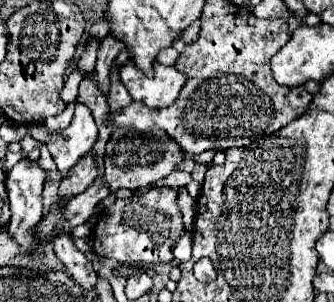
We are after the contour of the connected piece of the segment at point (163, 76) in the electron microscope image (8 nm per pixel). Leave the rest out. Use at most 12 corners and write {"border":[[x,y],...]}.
{"border":[[127,62],[121,80],[135,102],[167,108],[187,78],[155,62],[147,78]]}

